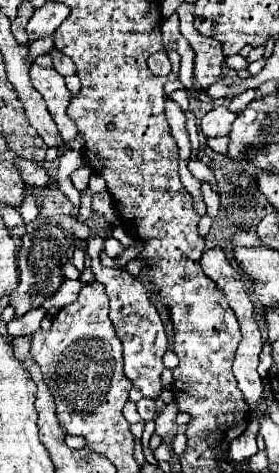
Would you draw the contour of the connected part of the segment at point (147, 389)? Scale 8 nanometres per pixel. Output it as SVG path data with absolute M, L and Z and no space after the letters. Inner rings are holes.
M91 229L91 237L87 239L87 253L91 257L91 269L95 275L95 281L105 285L107 295L111 299L111 311L109 317L115 325L115 331L123 343L123 359L125 359L125 375L127 379L141 389L145 397L157 399L161 391L161 373L163 373L163 353L167 351L167 335L161 323L159 313L147 297L147 289L143 287L141 281L133 279L125 269L109 269L101 263L101 253L103 253L105 239Z

